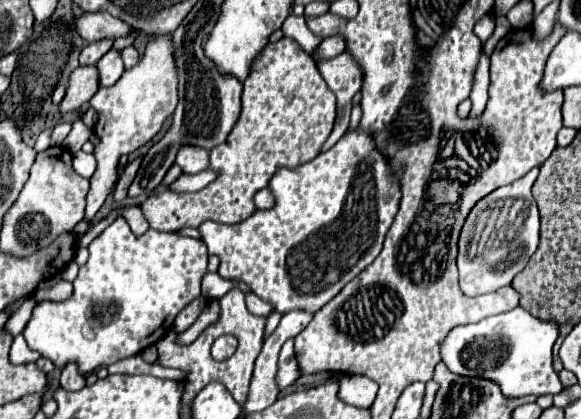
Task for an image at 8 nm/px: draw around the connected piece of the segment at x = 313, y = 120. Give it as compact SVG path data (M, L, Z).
M289 37L267 43L243 83L241 115L227 143L209 151L209 169L217 173L217 179L197 193L165 191L145 199L141 209L149 227L157 231L179 231L183 227L199 227L207 219L217 223L239 223L247 219L255 211L253 195L267 187L277 167L297 167L309 161L309 155L319 155L333 129L333 121L335 95L321 77L313 57Z

